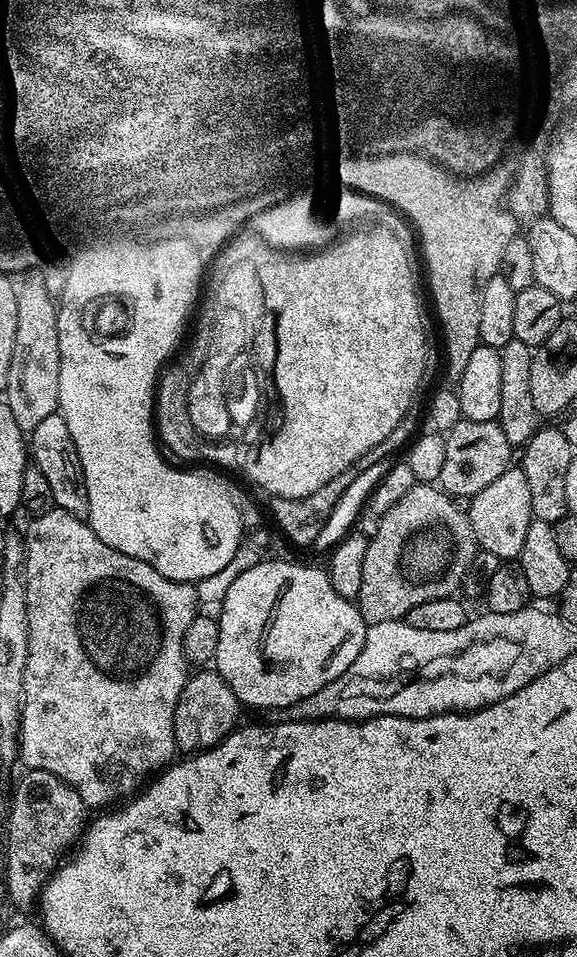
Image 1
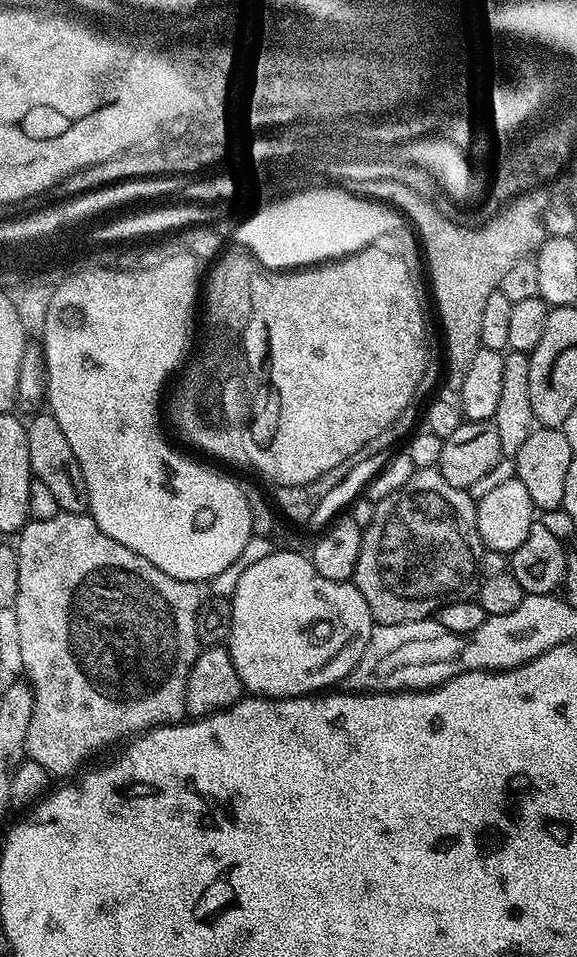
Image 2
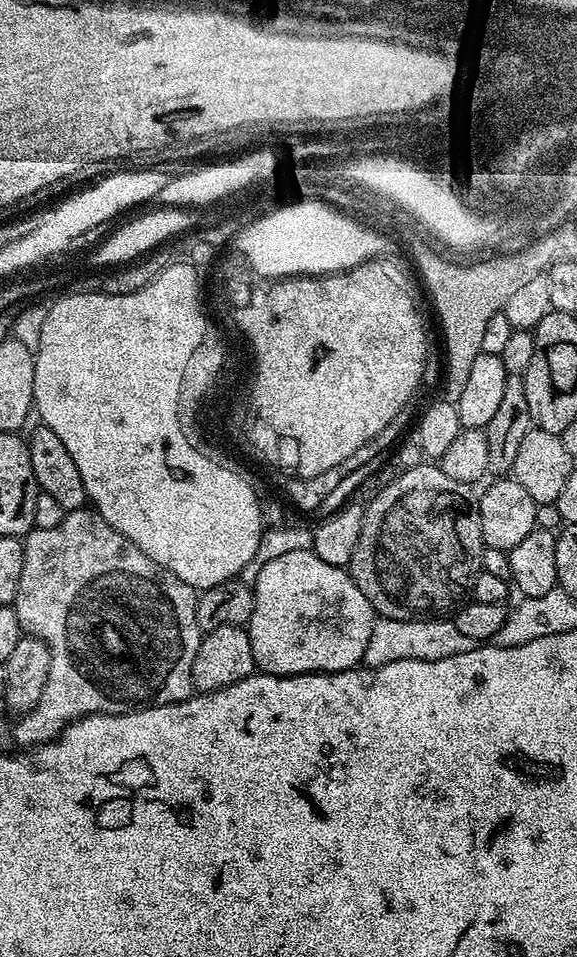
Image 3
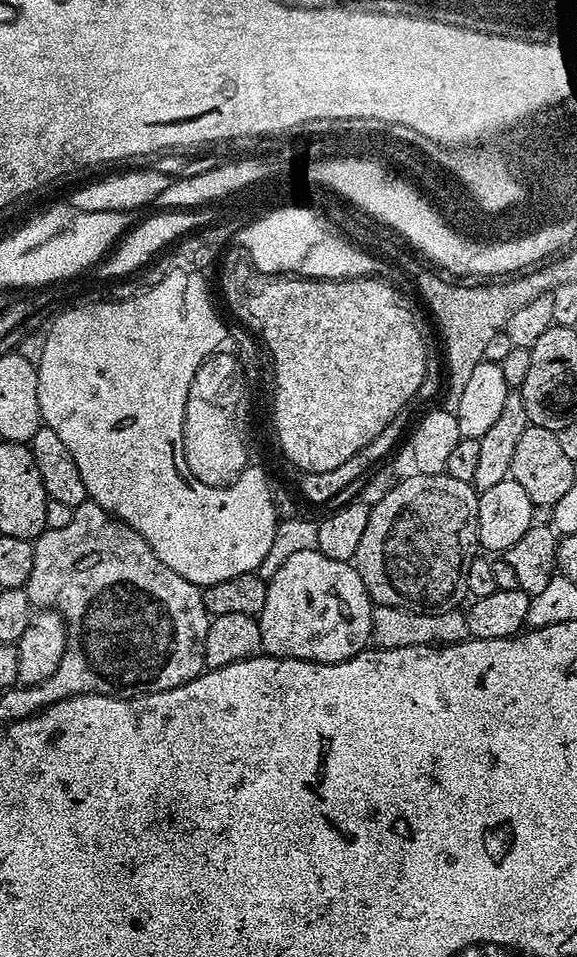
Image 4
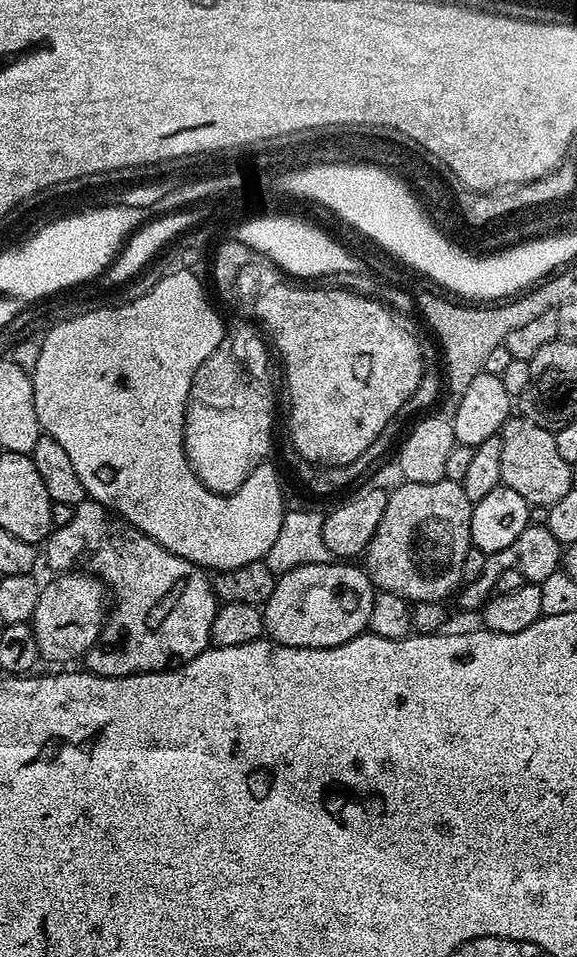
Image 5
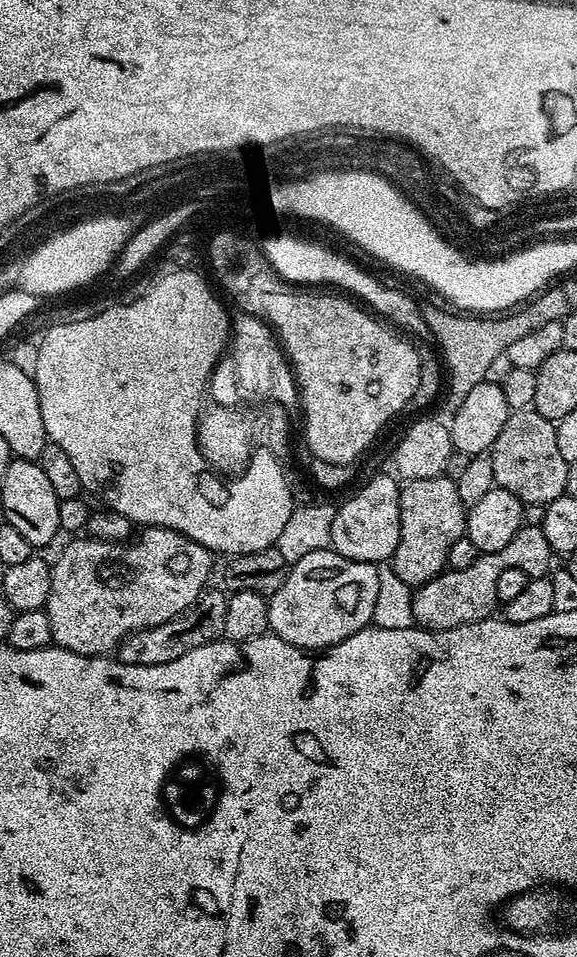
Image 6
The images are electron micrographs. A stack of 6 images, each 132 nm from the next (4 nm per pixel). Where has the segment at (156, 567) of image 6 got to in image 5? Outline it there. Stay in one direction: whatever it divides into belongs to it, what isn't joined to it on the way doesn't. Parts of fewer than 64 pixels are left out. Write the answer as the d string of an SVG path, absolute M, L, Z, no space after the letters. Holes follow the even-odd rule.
M80 570L65 572L55 578L57 580L41 587L38 607L30 623L41 657L45 661L57 660L60 663L57 665L64 666L67 660L79 661L101 639L106 628L106 588L97 577Z

